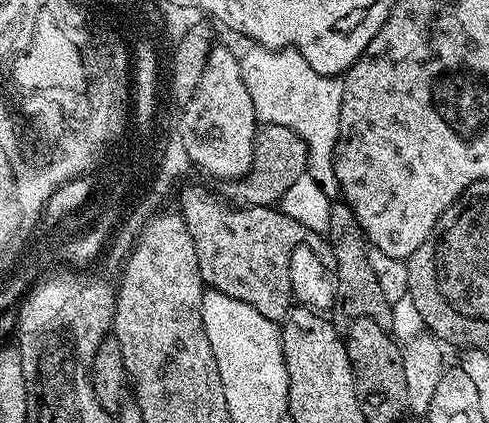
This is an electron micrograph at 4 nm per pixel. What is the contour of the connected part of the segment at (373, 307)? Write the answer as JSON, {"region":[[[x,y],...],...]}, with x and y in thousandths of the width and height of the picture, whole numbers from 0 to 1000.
{"region":[[[699,470],[679,473],[673,489],[673,537],[665,553],[665,570],[685,586],[681,643],[689,667],[689,702],[697,721],[701,712],[701,730],[712,740],[712,752],[753,749],[783,778],[798,780],[802,723],[779,690],[763,631],[755,624],[751,558],[738,546],[718,492]]]}

